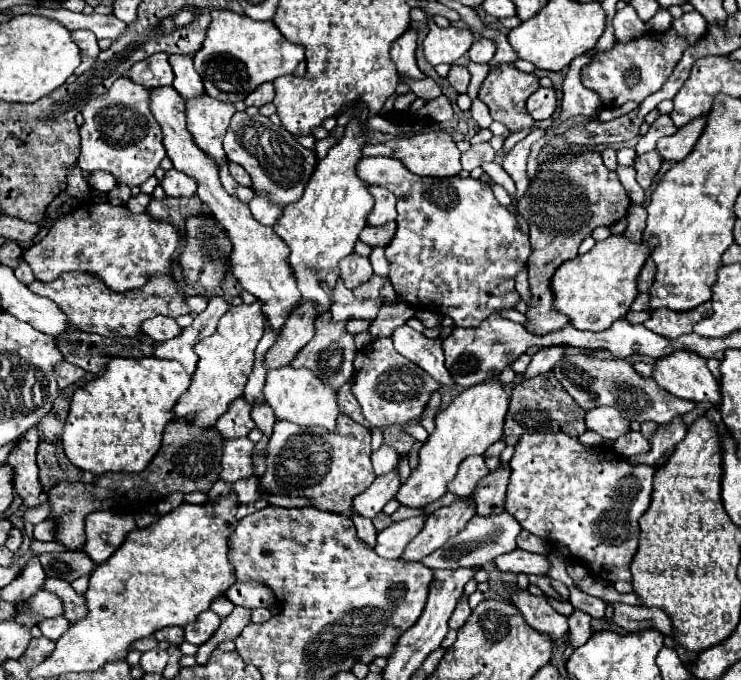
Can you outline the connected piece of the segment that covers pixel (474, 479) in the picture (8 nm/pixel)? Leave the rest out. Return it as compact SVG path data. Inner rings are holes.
M471 456L459 466L459 474L451 480L449 492L457 496L471 496L477 482L489 474L489 468L483 460L483 456Z

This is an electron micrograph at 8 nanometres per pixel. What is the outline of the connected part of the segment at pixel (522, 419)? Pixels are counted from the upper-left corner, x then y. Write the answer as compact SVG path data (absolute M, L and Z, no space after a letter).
M553 372L541 374L539 378L531 378L513 388L513 396L509 402L507 418L505 418L505 434L521 436L525 432L565 432L571 436L581 436L587 430L585 426L585 410L575 404L575 400L567 394L567 390L559 384Z

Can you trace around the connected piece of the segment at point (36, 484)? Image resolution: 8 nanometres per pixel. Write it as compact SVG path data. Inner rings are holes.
M31 428L19 440L19 446L9 454L9 464L15 468L15 492L23 498L27 508L41 506L41 482L39 482L39 468L35 462L37 456L39 434L37 428Z

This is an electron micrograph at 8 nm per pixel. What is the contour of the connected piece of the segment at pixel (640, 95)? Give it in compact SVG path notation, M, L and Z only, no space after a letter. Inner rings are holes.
M689 12L679 20L673 20L671 28L663 34L645 34L629 44L615 44L613 50L597 54L593 62L581 70L581 82L585 88L597 92L607 108L623 106L629 100L643 102L653 92L661 90L665 80L673 74L687 42L695 42L695 38L703 34L703 26L707 26L705 18L699 12Z

